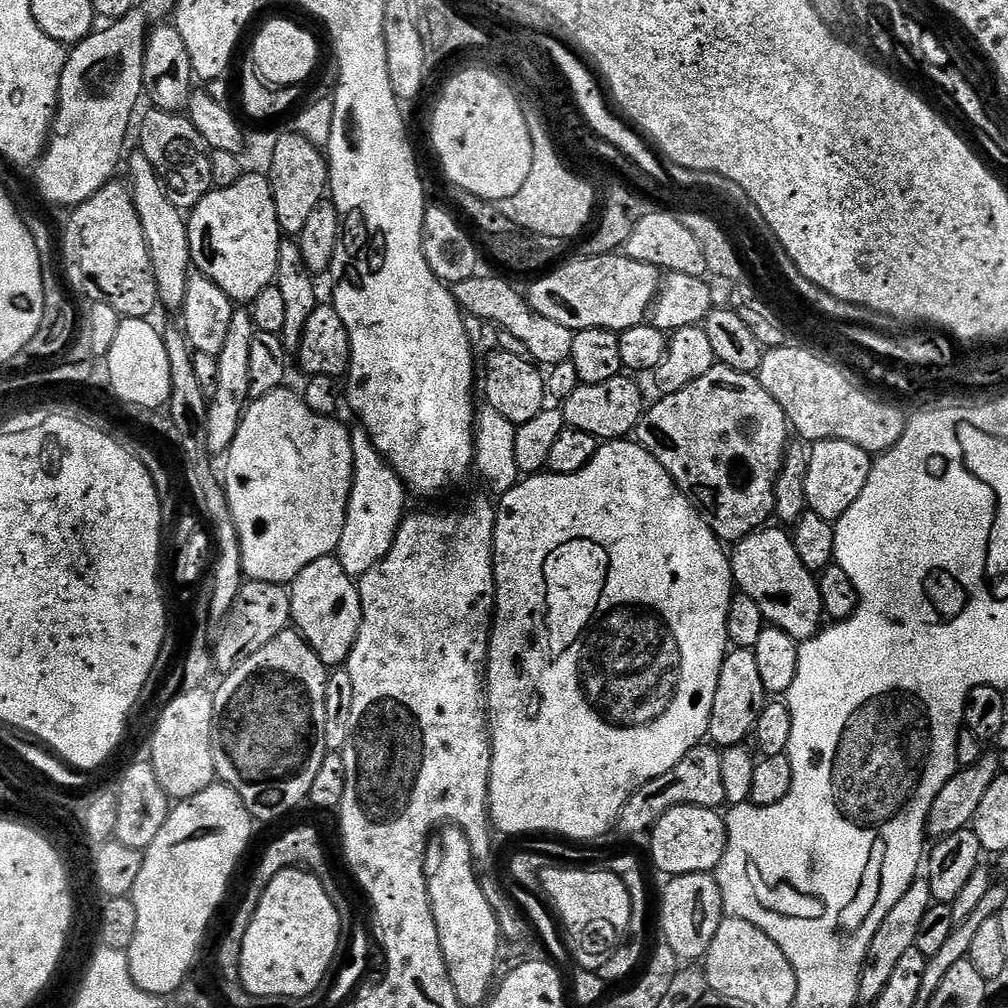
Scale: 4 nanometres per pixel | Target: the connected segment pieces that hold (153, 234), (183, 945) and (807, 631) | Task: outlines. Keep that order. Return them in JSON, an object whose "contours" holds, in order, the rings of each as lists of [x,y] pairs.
{"contours":[[[[139,150],[129,151],[126,156],[132,201],[138,210],[138,218],[142,222],[142,234],[146,234],[146,242],[150,250],[150,266],[154,270],[156,295],[159,303],[168,308],[183,309],[186,286],[190,269],[193,267],[190,254],[190,238],[185,213],[166,198],[166,190],[154,170],[150,166],[150,158]]],[[[213,782],[209,788],[202,790],[202,794],[194,794],[194,798],[181,800],[169,811],[166,822],[162,830],[158,830],[158,838],[150,842],[150,846],[144,852],[142,870],[138,874],[138,882],[134,882],[130,893],[130,899],[134,902],[134,910],[138,910],[138,930],[134,934],[134,942],[126,949],[128,953],[128,969],[134,978],[134,982],[144,992],[149,992],[155,996],[165,998],[171,997],[171,992],[179,993],[189,979],[188,971],[192,968],[192,963],[196,960],[196,955],[200,952],[200,943],[204,940],[204,931],[208,928],[208,923],[212,920],[212,915],[216,912],[216,907],[224,900],[224,895],[228,892],[228,883],[232,880],[232,871],[236,868],[236,863],[244,856],[244,851],[248,848],[248,843],[252,840],[252,827],[254,821],[252,815],[246,810],[242,798],[228,784]]],[[[765,526],[752,532],[749,536],[735,541],[731,549],[732,579],[739,591],[745,592],[754,602],[758,602],[758,610],[762,610],[765,621],[773,628],[780,628],[786,634],[793,636],[798,642],[803,642],[821,631],[820,620],[825,619],[820,593],[820,581],[798,558],[798,550],[794,550],[791,535],[783,527]]]]}

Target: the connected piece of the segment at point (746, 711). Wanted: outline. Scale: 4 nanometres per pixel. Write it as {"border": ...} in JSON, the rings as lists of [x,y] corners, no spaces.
{"border":[[[732,648],[724,657],[718,674],[718,691],[714,693],[714,710],[710,710],[707,739],[721,750],[743,744],[747,735],[755,733],[765,703],[766,693],[758,674],[758,658],[754,658],[750,648]]]}

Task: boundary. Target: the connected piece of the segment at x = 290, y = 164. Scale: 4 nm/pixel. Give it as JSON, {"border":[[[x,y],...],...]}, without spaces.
{"border":[[[281,131],[274,151],[273,166],[267,174],[274,194],[274,210],[278,210],[278,226],[288,238],[299,237],[302,226],[310,219],[314,206],[325,199],[328,187],[328,162],[325,153],[311,144],[299,131]]]}

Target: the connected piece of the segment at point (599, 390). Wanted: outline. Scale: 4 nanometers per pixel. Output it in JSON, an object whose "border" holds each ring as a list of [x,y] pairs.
{"border":[[[621,374],[606,382],[581,384],[563,401],[562,411],[567,427],[586,430],[586,434],[595,436],[597,441],[623,440],[635,429],[640,417],[646,411],[644,396],[640,388],[631,380],[633,377]]]}

